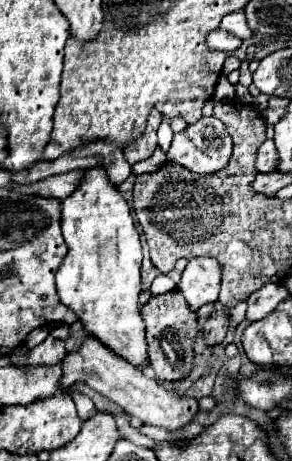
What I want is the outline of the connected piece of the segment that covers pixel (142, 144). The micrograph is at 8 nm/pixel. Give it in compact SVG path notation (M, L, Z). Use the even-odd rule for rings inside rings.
M154 110L154 114L150 114L150 118L148 118L148 126L146 126L142 138L134 146L130 146L130 150L124 150L124 156L130 166L134 166L136 162L142 162L154 154L154 150L158 146L156 130L158 130L160 122L162 122L162 114L158 114L158 110Z

